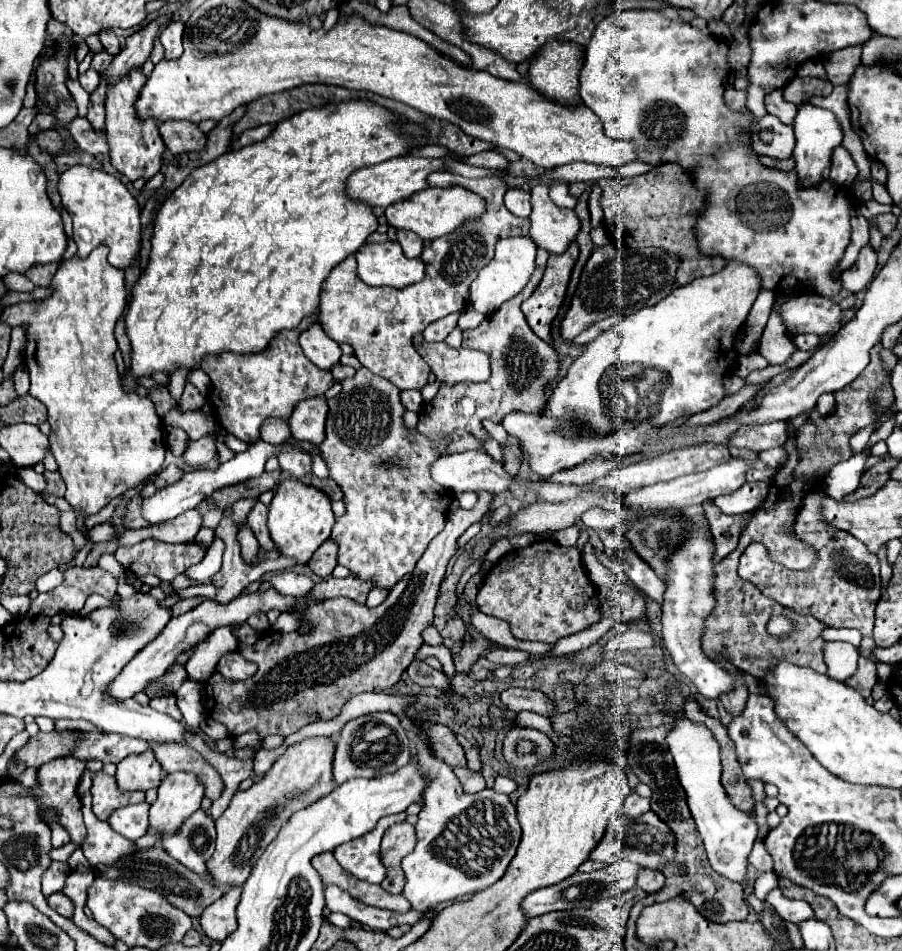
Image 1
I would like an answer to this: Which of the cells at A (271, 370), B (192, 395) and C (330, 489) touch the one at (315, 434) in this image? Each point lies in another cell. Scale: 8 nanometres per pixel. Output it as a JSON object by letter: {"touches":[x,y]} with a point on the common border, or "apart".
{"A":{"touches":[300,401]},"B":"apart","C":"apart"}

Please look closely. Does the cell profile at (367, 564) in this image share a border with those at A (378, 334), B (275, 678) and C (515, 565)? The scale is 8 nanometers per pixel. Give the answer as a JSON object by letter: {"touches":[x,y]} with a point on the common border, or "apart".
{"A":{"touches":[381,377]},"B":{"touches":[423,552]},"C":"apart"}

